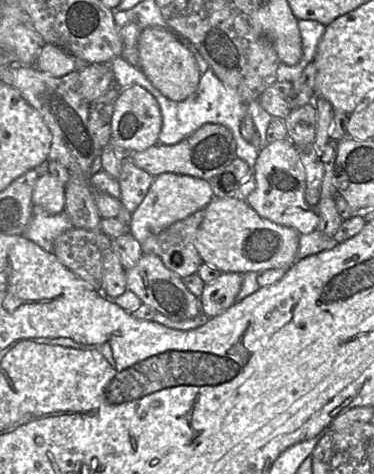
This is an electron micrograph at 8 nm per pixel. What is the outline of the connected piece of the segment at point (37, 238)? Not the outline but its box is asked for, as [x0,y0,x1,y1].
[23,207,73,253]

